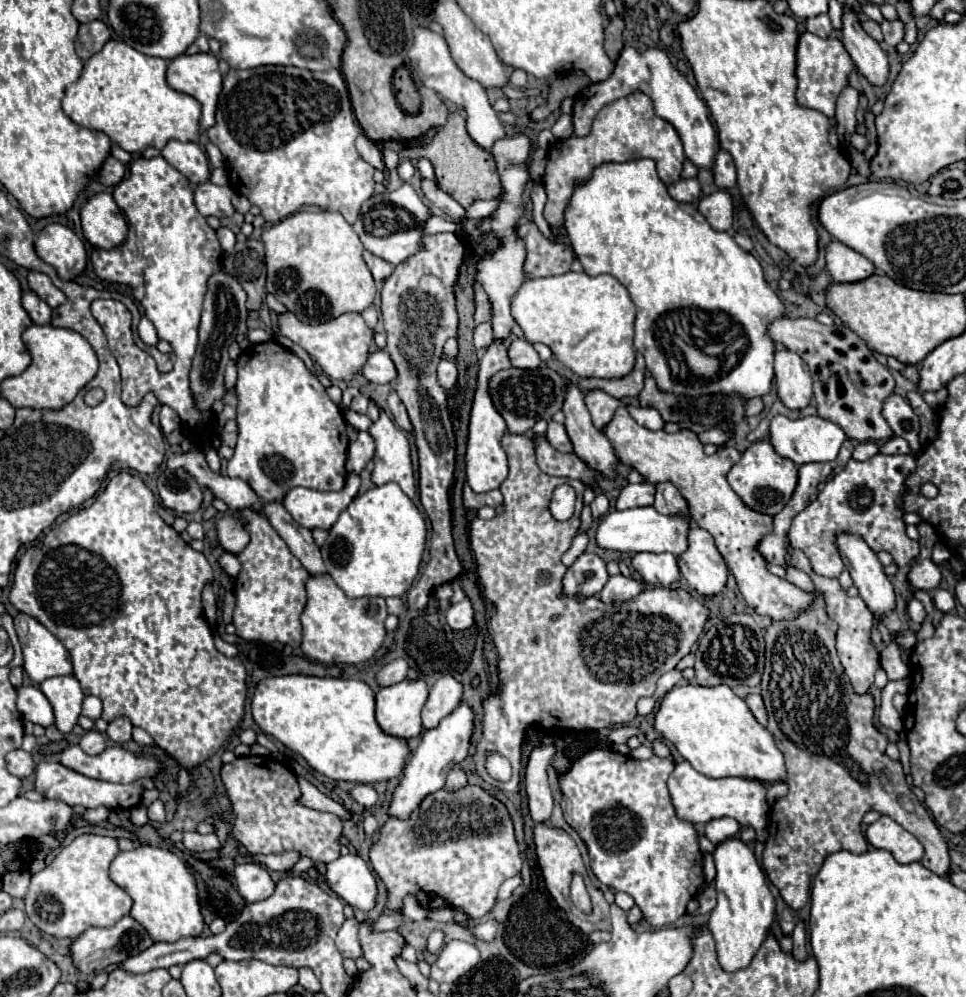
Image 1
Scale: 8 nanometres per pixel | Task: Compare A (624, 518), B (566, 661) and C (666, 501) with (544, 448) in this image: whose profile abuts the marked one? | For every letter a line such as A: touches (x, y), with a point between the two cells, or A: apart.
A: apart
B: touches (552, 474)
C: apart

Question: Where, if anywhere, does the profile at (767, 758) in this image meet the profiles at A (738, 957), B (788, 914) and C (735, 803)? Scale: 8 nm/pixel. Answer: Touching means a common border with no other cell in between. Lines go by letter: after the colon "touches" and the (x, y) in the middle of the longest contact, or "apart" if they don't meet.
A: apart
B: apart
C: touches (722, 777)

